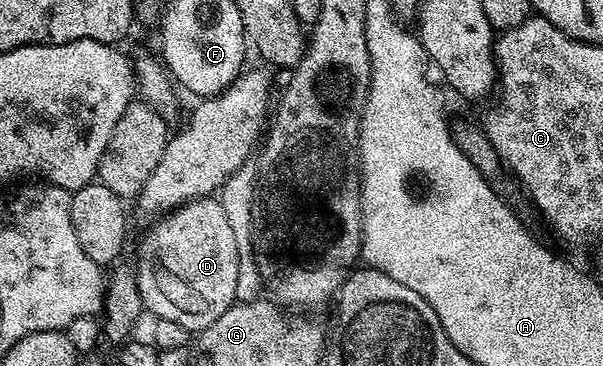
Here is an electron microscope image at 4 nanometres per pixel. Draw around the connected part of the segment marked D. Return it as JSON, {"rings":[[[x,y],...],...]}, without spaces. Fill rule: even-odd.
{"rings":[[[215,197],[198,198],[195,202],[187,202],[184,206],[178,206],[175,210],[165,213],[148,231],[140,242],[140,255],[136,258],[134,273],[136,275],[136,287],[140,290],[140,301],[143,309],[150,314],[156,314],[166,320],[174,320],[174,324],[182,324],[189,332],[199,332],[206,329],[222,312],[226,312],[237,301],[236,289],[238,288],[238,244],[234,244],[234,228],[230,228],[230,220],[226,220],[226,212],[222,212],[222,204]]]}

